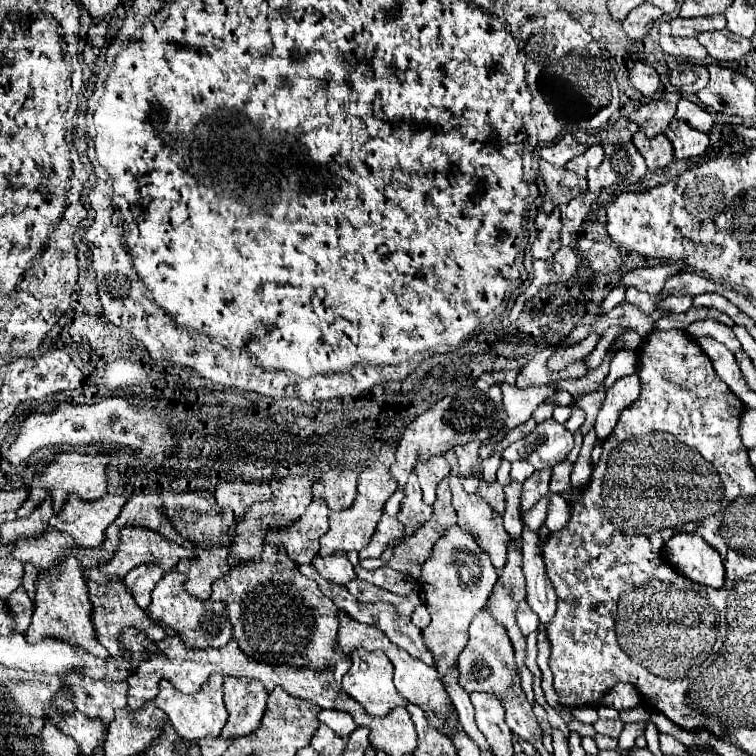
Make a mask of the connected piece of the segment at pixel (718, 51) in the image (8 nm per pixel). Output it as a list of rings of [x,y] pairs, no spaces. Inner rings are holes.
[[[727,28],[699,34],[697,40],[707,48],[709,56],[713,56],[717,60],[733,62],[733,60],[739,60],[743,54],[747,54],[751,50],[751,40],[749,38],[733,36]]]

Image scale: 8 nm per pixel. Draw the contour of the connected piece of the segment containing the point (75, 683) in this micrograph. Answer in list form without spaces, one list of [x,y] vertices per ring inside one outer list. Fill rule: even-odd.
[[[63,674],[61,686],[73,694],[75,710],[83,714],[97,714],[105,726],[115,718],[115,710],[127,706],[127,682],[105,682],[95,678],[81,678],[81,674]]]

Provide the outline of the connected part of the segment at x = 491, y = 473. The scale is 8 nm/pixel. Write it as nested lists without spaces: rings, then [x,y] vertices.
[[[493,452],[489,458],[483,460],[483,476],[485,476],[485,480],[489,480],[489,482],[495,480],[495,472],[497,472],[499,464],[501,464],[501,454],[499,452]]]

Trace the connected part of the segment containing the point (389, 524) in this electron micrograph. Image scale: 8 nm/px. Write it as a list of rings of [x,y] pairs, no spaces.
[[[381,518],[381,522],[377,524],[377,530],[369,542],[369,546],[365,550],[359,552],[359,558],[379,558],[383,554],[383,550],[393,542],[393,540],[401,540],[403,538],[403,524],[397,518]]]

